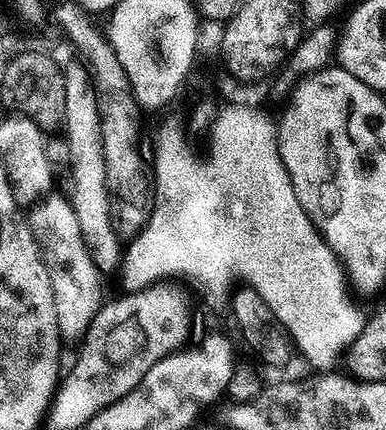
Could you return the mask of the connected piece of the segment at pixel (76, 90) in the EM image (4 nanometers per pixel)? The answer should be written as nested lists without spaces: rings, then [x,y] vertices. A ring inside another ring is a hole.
[[[84,79],[85,81],[77,82],[70,80],[66,87],[67,101],[66,101],[66,117],[63,124],[63,132],[65,131],[65,141],[69,144],[69,177],[73,180],[73,186],[70,187],[67,192],[68,198],[72,202],[75,215],[79,219],[79,227],[82,229],[82,237],[85,240],[85,245],[89,249],[90,257],[97,264],[97,268],[101,271],[107,271],[107,269],[116,270],[122,262],[122,252],[118,249],[117,251],[117,237],[113,234],[112,221],[109,219],[109,201],[111,205],[111,199],[108,192],[108,186],[105,184],[105,164],[103,163],[103,155],[101,154],[101,113],[99,112],[99,94],[92,82],[92,80]]]

